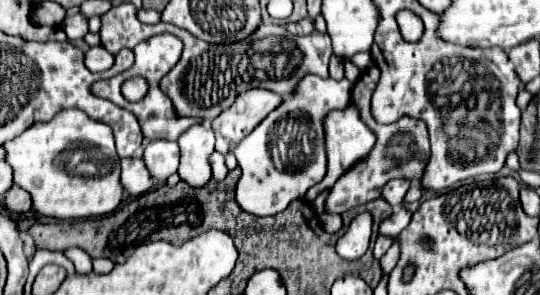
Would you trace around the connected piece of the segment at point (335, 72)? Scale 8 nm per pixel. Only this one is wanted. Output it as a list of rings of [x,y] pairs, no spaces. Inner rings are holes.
[[[332,55],[328,65],[329,77],[340,80],[344,78],[344,60],[336,55]]]

